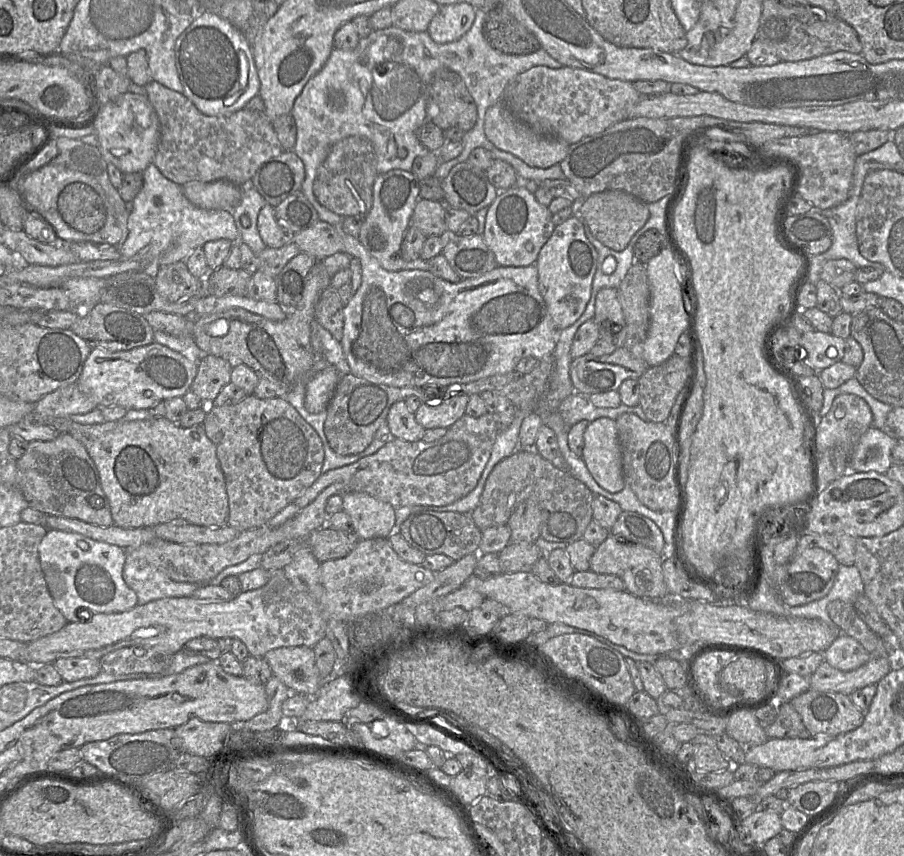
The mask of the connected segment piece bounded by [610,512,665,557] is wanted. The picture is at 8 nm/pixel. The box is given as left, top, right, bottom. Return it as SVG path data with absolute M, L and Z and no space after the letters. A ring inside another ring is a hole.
M622 512L610 529L615 537L624 537L641 544L664 557L664 537L659 527L647 517L636 512Z

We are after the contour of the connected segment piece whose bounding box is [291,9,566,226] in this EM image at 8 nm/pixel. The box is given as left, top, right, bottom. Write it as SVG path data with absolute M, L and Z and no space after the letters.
M476 9L475 20L460 39L445 44L432 40L428 31L412 32L391 26L373 30L361 38L353 50L333 48L327 62L304 86L295 99L291 114L296 124L296 141L293 151L305 166L305 179L301 191L311 202L320 220L340 226L343 216L324 207L313 192L313 182L319 165L327 157L331 147L349 136L364 136L374 146L377 158L377 173L399 169L412 172L416 157L429 150L417 136L418 128L427 120L426 102L428 89L439 69L450 69L458 73L466 84L477 106L477 121L462 137L463 150L457 161L466 161L471 151L483 147L494 159L510 164L521 179L542 182L546 179L566 179L560 164L549 168L527 165L509 152L496 148L484 132L487 109L502 102L502 94L517 75L535 66L551 69L563 65L543 48L527 55L505 54L494 49L483 35L486 12Z

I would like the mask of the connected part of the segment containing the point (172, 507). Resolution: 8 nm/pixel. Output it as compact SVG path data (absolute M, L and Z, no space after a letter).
M34 411L23 420L70 434L85 446L99 472L115 525L152 528L175 519L206 527L228 524L225 477L216 446L207 436L203 424L185 428L166 417L81 424Z

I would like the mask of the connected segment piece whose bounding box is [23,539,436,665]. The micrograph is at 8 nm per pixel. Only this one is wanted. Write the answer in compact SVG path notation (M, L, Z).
M360 539L356 547L344 558L321 563L324 592L321 599L314 599L306 591L297 589L283 573L273 575L262 587L241 592L229 601L202 600L194 596L162 598L117 613L98 613L84 622L68 622L59 631L29 642L27 662L31 665L54 663L59 658L90 657L99 659L109 652L124 646L149 645L170 653L182 650L186 643L197 637L219 639L238 638L256 657L280 647L306 646L313 648L326 635L330 620L346 622L370 612L385 610L401 602L419 588L430 583L434 571L403 561L392 548L388 539Z

